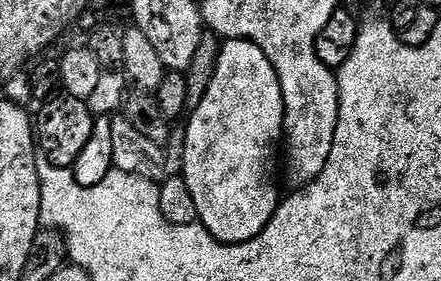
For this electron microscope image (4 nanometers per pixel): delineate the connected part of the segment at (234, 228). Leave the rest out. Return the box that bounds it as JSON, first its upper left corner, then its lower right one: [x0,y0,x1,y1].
[182,40,284,245]

